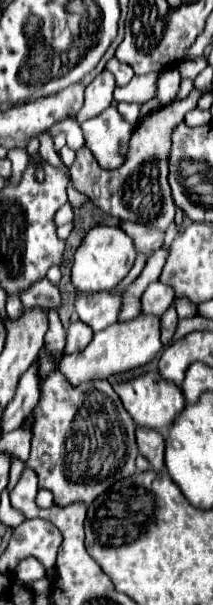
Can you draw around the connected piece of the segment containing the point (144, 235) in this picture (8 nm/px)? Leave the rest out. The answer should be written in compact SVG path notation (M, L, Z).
M122 222L120 228L134 240L136 250L144 252L150 256L154 250L158 250L164 242L164 232L158 228L150 228L144 224L134 224L134 222Z

